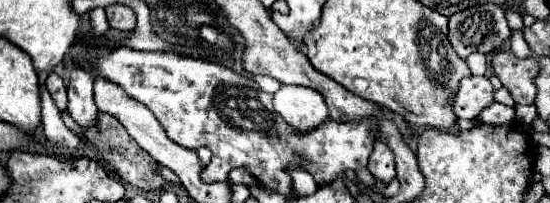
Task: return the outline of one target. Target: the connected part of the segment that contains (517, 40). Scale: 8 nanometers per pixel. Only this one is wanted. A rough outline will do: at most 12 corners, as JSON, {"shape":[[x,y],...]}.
{"shape":[[511,30],[515,56],[531,53],[522,31]]}

